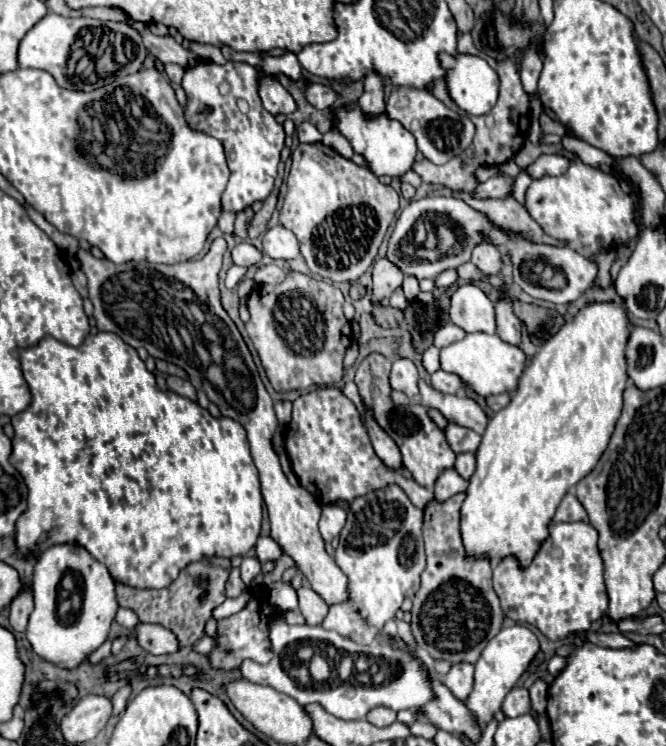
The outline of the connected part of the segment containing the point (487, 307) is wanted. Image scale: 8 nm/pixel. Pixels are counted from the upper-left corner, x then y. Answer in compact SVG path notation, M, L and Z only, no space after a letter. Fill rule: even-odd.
M464 284L452 294L450 320L464 332L496 332L494 304L474 284Z

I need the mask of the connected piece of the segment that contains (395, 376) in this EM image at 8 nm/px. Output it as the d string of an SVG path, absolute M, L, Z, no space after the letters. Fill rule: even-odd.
M396 358L392 364L392 374L390 374L390 386L394 390L400 390L408 394L410 398L418 394L418 370L416 366L406 360L406 358Z

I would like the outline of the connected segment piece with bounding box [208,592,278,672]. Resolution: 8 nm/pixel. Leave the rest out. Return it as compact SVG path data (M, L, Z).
M252 592L248 604L234 616L228 616L224 620L218 620L218 636L216 646L212 652L208 652L208 662L214 670L238 670L240 664L250 658L258 664L266 664L272 658L272 646L268 644L268 628L270 618L276 618L276 608L266 600L264 592Z

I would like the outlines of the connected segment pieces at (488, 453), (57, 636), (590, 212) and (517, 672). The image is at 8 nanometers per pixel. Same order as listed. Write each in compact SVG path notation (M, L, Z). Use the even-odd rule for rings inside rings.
M616 300L616 302L588 304L570 322L566 322L560 328L558 334L554 334L550 340L546 340L542 344L538 354L532 358L530 366L524 370L524 374L520 378L520 384L518 384L518 390L512 396L512 402L490 418L488 428L486 428L486 432L482 436L482 442L480 442L480 446L476 450L476 470L474 470L474 474L468 480L466 498L464 498L462 508L460 508L460 534L462 534L462 544L464 544L464 550L466 550L466 556L470 556L470 558L482 558L484 556L488 560L502 560L504 556L512 556L512 558L518 560L520 568L528 568L528 564L534 560L540 544L548 538L548 526L550 526L550 522L554 518L554 512L556 512L560 500L564 498L564 494L572 486L576 486L596 466L596 462L600 460L600 456L606 450L608 440L610 440L610 436L614 432L614 424L616 424L616 420L620 416L620 410L622 410L622 392L624 392L626 382L628 382L626 358L624 358L628 334L630 334L630 324L628 324L626 310L624 310L622 302Z
M58 544L38 554L32 594L34 612L30 614L26 638L42 660L58 668L74 670L108 638L110 624L118 610L114 580L106 566L96 562L84 548L76 544ZM66 598L72 598L74 610L78 610L72 622L62 622L58 618L58 606Z
M574 160L562 176L542 176L540 180L532 180L526 190L524 208L548 236L568 242L572 250L586 258L598 250L614 248L640 232L636 192L628 180L618 172L606 174L580 160Z
M522 624L502 628L484 648L474 670L474 688L466 700L466 706L478 716L478 724L484 728L496 710L500 710L504 696L514 688L518 678L524 674L536 652L540 650L538 638Z

